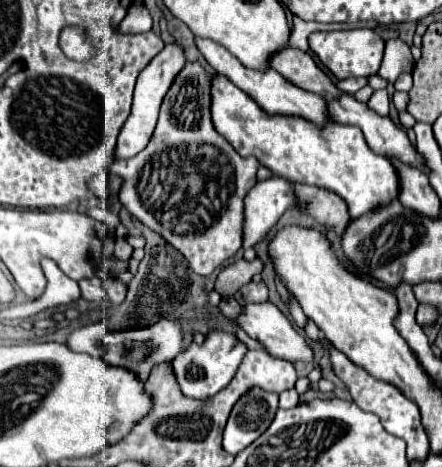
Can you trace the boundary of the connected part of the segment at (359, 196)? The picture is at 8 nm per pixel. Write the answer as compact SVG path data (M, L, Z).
M223 75L213 79L211 95L213 125L239 155L257 157L257 161L271 169L273 175L281 175L293 183L333 191L347 203L351 219L383 207L389 203L389 199L399 199L399 175L395 165L389 159L373 153L357 127L331 123L325 129L319 129L301 117L267 115L247 93L243 93Z

